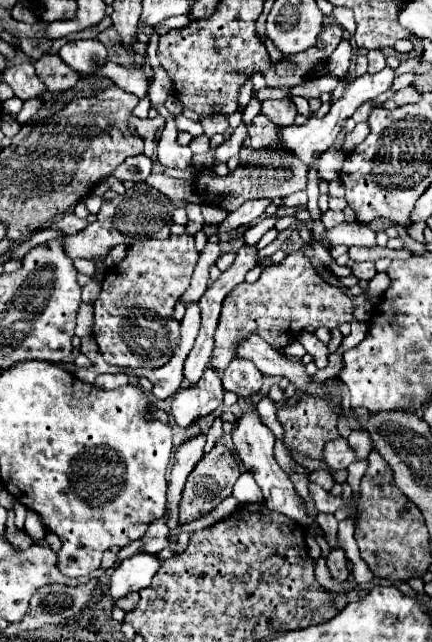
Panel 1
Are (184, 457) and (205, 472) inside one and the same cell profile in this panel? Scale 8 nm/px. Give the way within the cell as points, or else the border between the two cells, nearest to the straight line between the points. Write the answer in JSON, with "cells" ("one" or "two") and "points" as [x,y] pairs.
{"cells":"two","points":[[180,524],[179,504],[182,491],[184,490],[187,478],[191,476],[191,472],[205,455]]}

